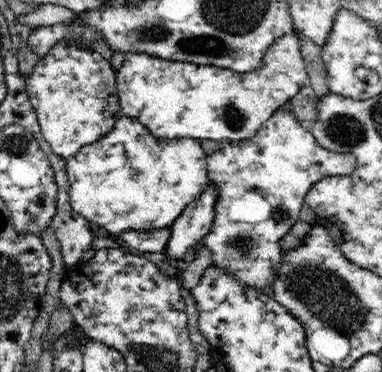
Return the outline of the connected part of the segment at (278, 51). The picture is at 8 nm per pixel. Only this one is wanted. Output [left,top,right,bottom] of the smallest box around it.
[116,31,308,144]

